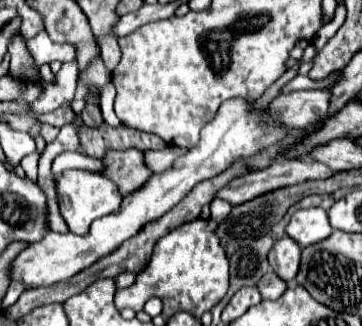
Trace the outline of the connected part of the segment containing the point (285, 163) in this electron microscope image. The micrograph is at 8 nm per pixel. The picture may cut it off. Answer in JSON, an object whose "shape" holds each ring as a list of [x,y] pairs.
{"shape":[[[279,157],[275,159],[267,169],[243,175],[233,179],[229,185],[225,185],[217,197],[229,201],[231,205],[241,205],[257,195],[263,195],[267,191],[273,191],[277,187],[287,187],[301,183],[305,179],[325,179],[333,175],[329,167],[323,163],[309,163],[309,161],[299,161],[299,159],[289,159],[289,157]]]}

